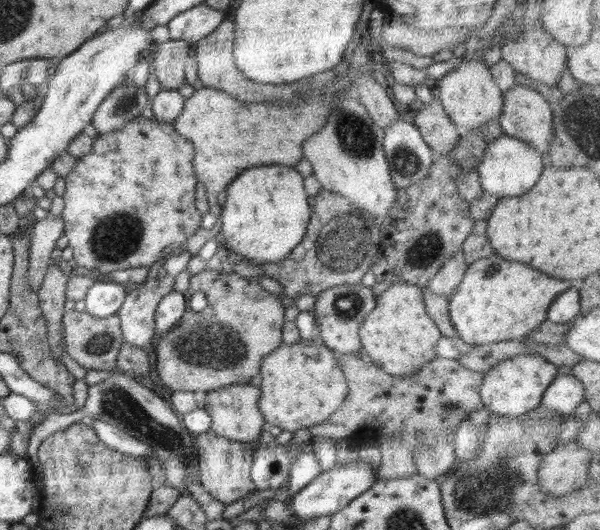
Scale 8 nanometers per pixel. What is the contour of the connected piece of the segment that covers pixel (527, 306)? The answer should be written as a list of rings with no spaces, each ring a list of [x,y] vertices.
[[[498,255],[480,259],[468,267],[464,279],[448,300],[448,316],[457,337],[470,345],[521,338],[533,345],[560,344],[573,324],[551,323],[546,320],[550,304],[568,287],[577,289],[583,283],[552,279],[524,263],[512,263]]]

